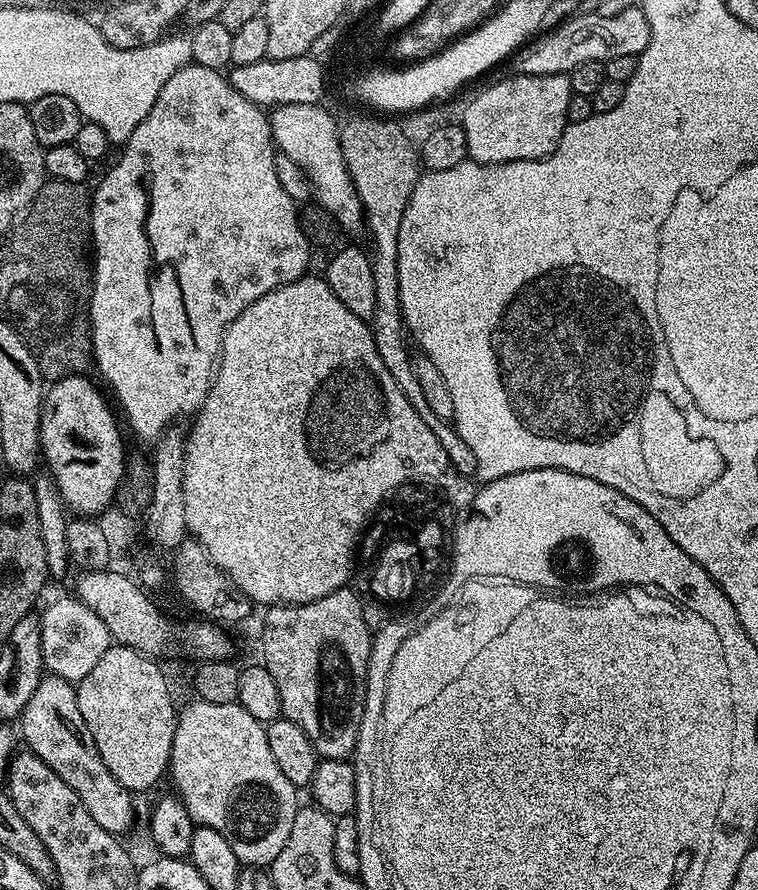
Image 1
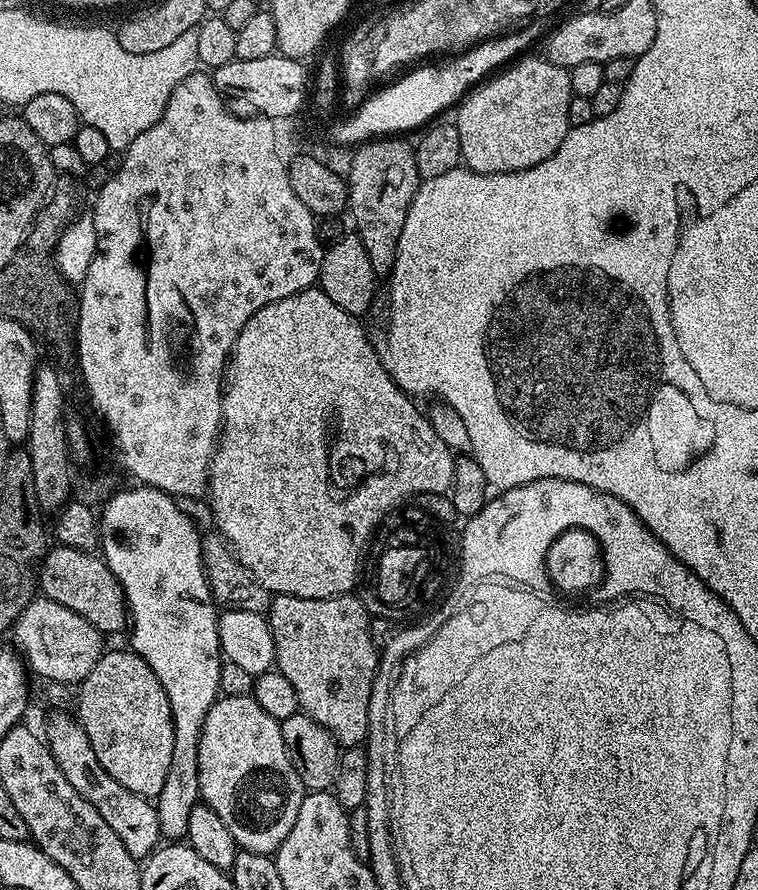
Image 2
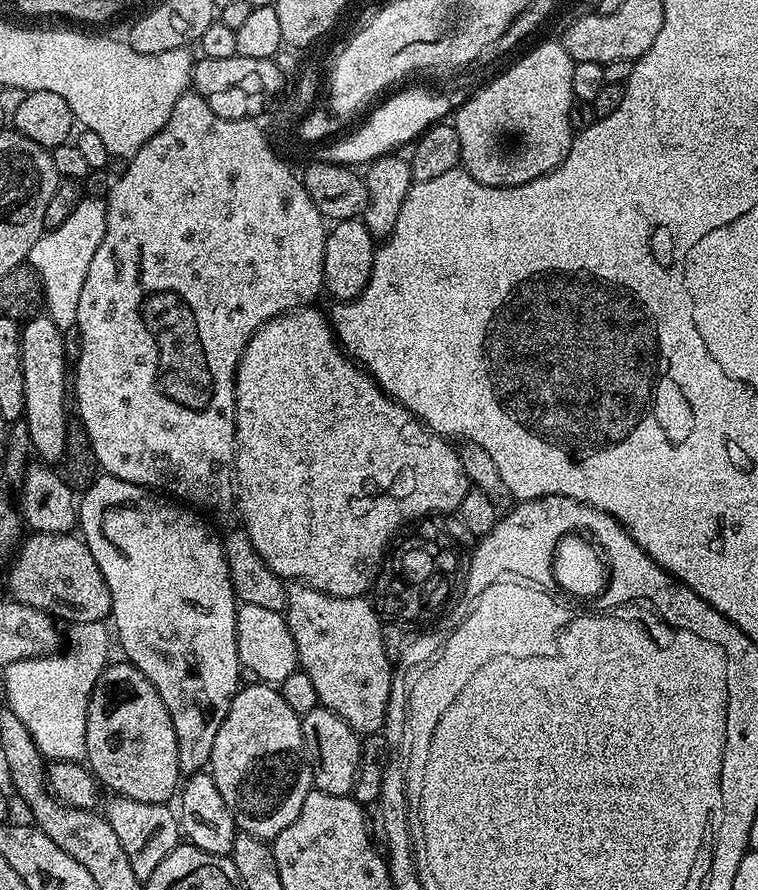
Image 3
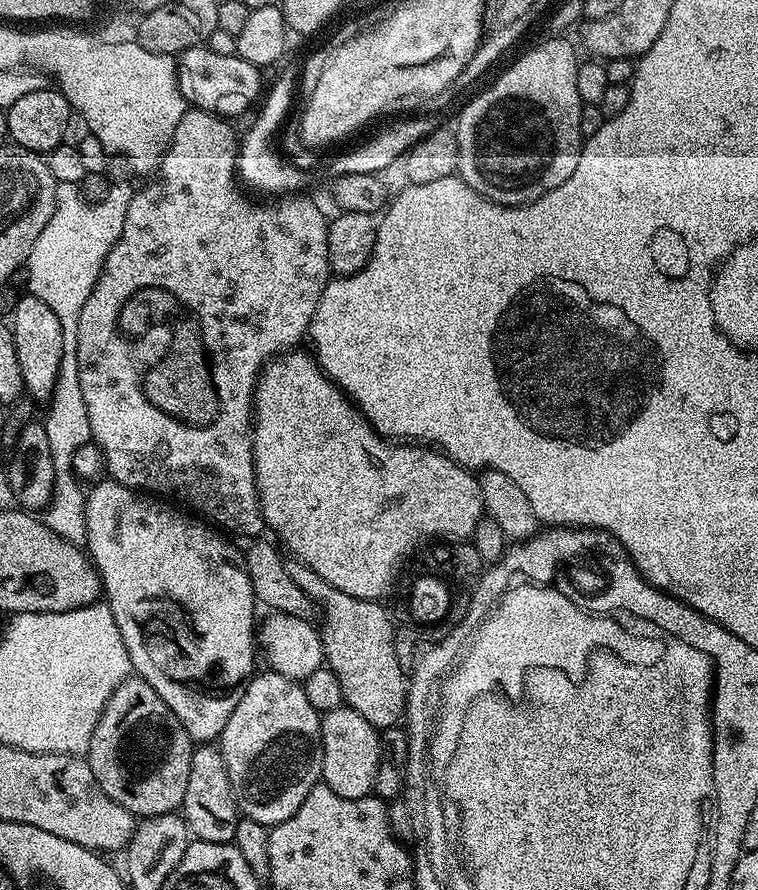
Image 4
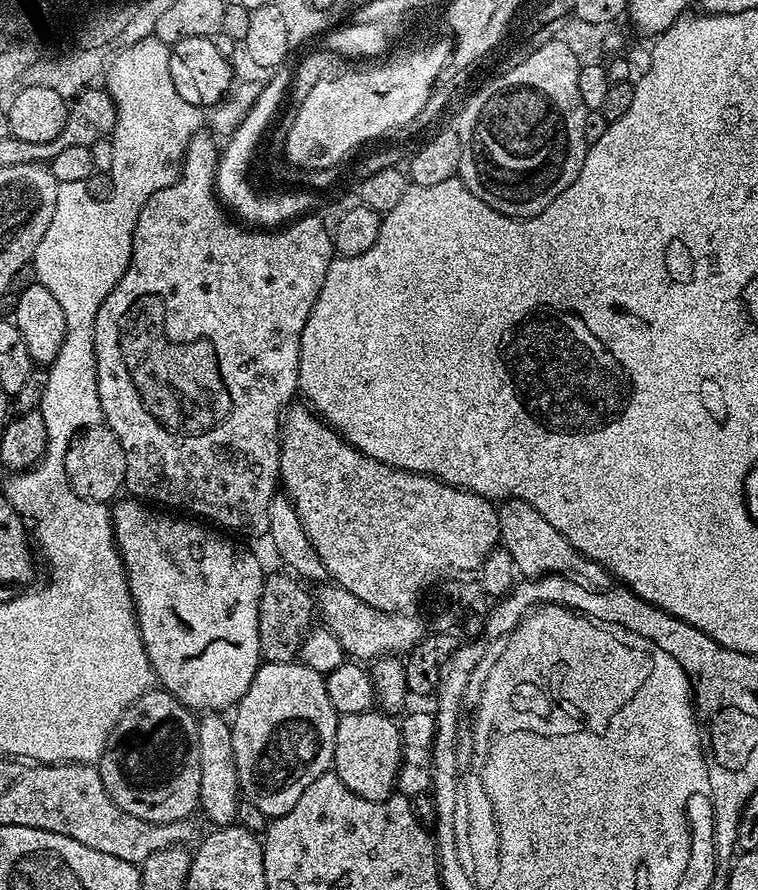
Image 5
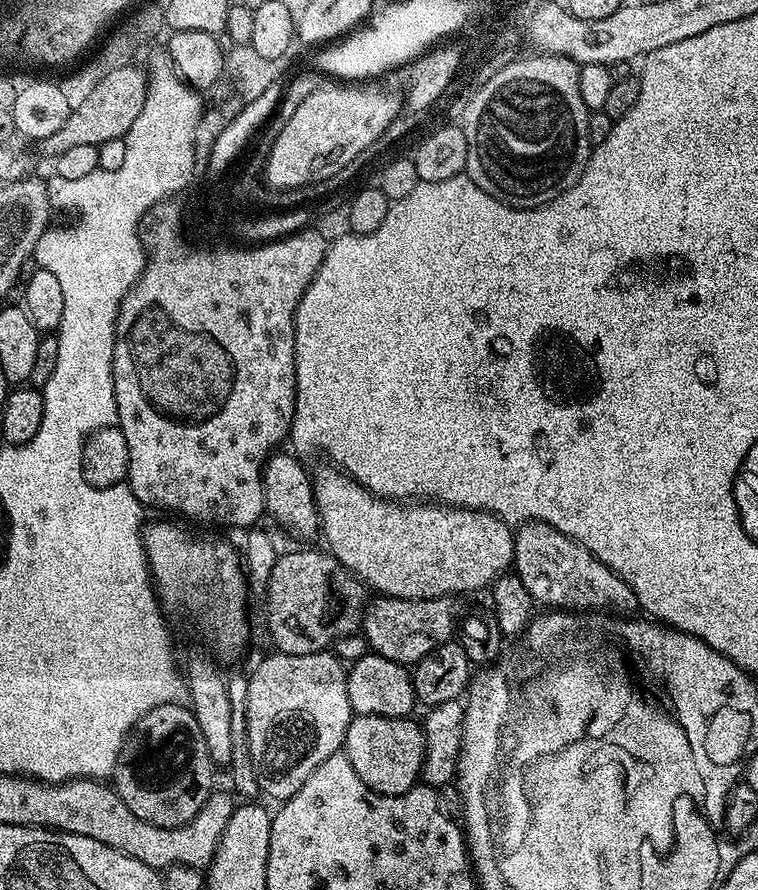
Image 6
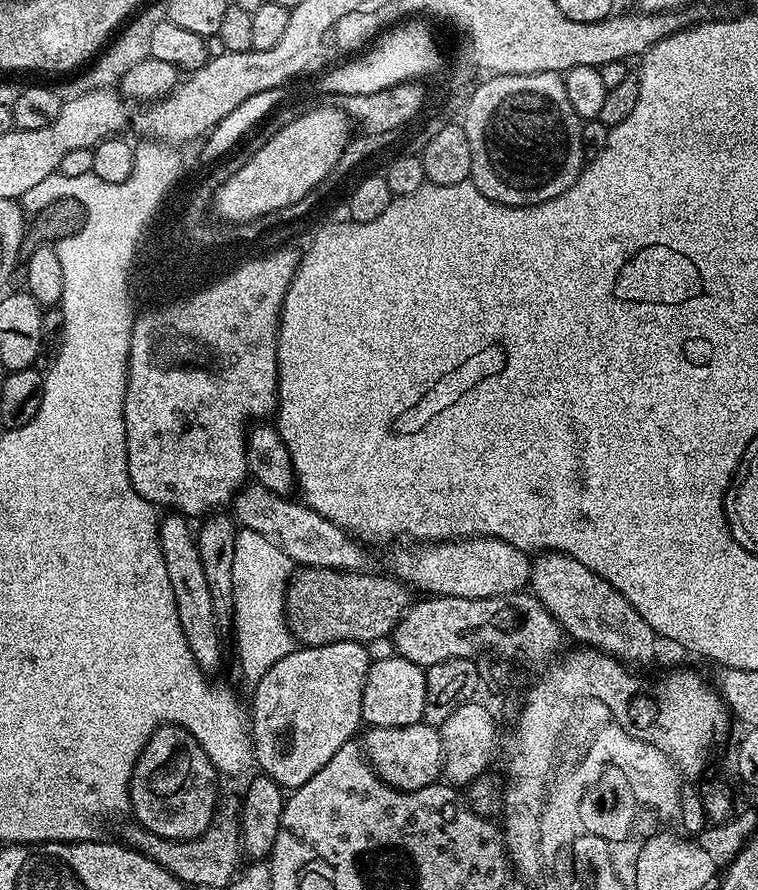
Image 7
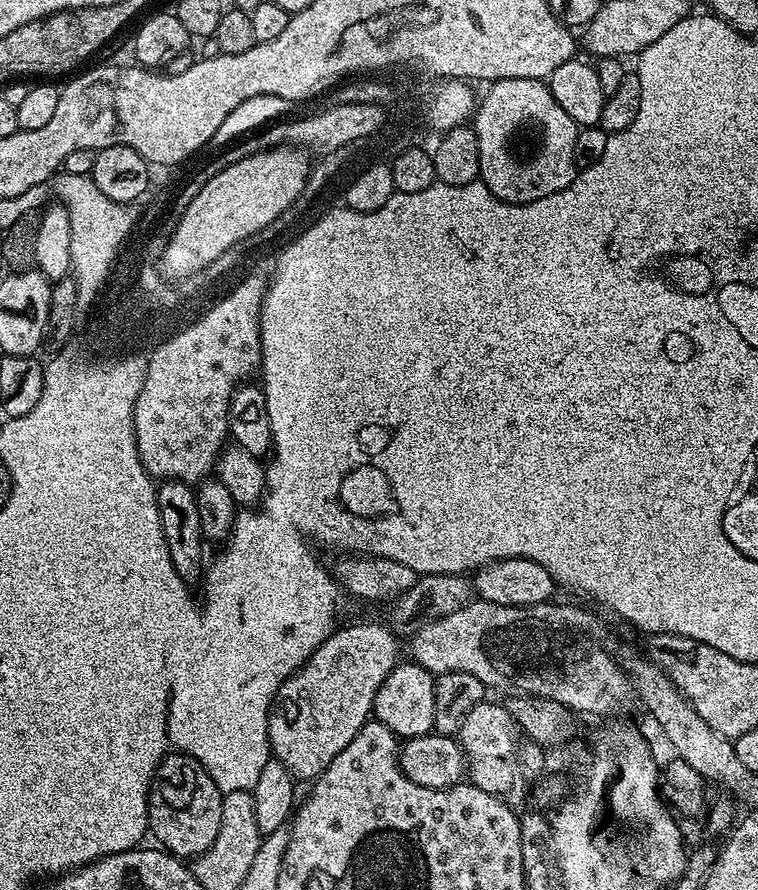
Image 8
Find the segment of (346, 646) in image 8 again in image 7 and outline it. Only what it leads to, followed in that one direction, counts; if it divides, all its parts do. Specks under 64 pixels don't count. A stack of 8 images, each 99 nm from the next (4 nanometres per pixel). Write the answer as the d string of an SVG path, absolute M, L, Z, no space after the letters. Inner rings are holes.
M356 640L330 642L322 646L300 646L286 658L274 662L260 680L255 681L256 693L250 700L250 731L254 745L254 760L259 771L278 782L285 790L295 790L306 783L348 740L361 731L362 690L366 682L370 659L365 645Z

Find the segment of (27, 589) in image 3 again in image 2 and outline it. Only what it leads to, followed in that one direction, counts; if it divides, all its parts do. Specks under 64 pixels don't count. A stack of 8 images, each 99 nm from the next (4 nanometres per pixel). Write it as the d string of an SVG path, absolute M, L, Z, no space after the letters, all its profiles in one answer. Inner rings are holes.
M63 546L49 547L40 561L38 588L46 598L58 602L62 610L93 624L97 633L120 632L129 627L128 603L124 600L122 586L108 569L108 563L96 552L83 552Z

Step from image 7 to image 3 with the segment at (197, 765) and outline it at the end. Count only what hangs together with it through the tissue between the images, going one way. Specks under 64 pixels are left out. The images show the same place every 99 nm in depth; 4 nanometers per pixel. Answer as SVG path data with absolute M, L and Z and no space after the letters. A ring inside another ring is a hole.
M127 662L109 663L100 675L100 680L94 686L92 696L88 699L88 713L86 714L86 734L84 735L84 755L86 757L87 767L90 769L93 776L101 785L104 784L109 789L109 793L125 796L126 798L134 798L134 802L150 802L151 804L168 804L169 801L177 795L178 789L182 784L182 773L178 766L178 742L174 734L174 722L170 718L170 714L166 710L166 706L162 702L162 698L158 694L158 690L154 690L154 686L148 681L145 676L134 667L133 664Z

